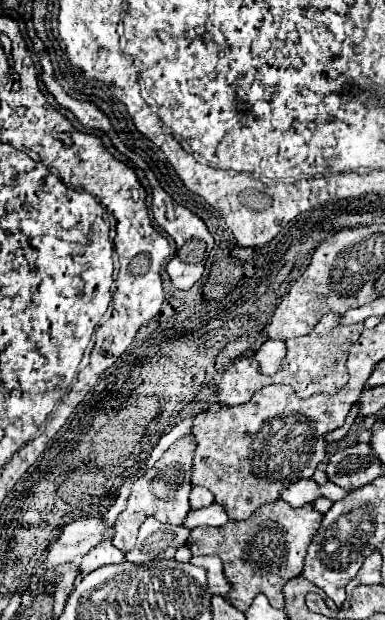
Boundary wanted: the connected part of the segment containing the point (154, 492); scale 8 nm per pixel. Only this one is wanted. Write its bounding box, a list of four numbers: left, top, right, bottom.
[113,436,196,553]

